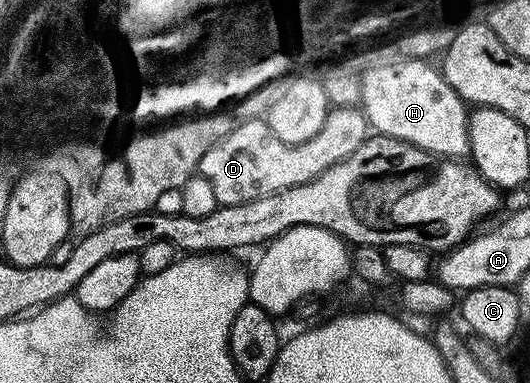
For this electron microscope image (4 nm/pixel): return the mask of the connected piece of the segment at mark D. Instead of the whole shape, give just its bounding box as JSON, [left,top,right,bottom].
[198,105,369,205]

